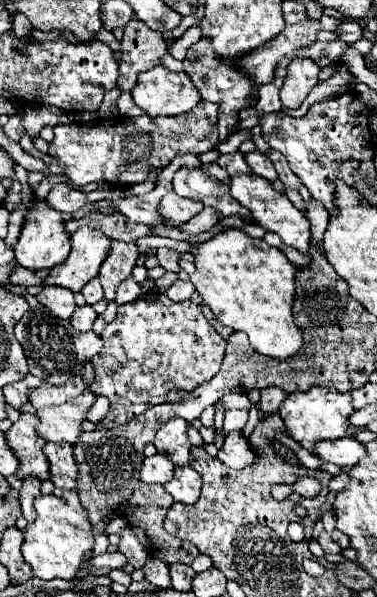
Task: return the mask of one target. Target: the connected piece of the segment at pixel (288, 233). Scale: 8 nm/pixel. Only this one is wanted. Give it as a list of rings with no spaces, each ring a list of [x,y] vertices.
[[[234,174],[232,176],[232,182],[230,182],[230,188],[232,188],[232,196],[252,212],[252,218],[256,224],[264,226],[266,230],[270,232],[276,232],[286,246],[292,246],[296,248],[298,252],[302,254],[308,254],[310,250],[310,222],[308,218],[286,198],[286,194],[280,194],[272,188],[270,182],[262,180],[260,176],[254,176],[254,174]]]

